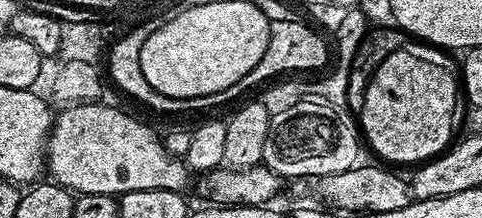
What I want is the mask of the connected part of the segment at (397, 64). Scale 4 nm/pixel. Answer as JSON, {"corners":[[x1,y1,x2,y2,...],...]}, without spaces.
{"corners":[[404,45,396,49,396,53,388,53,384,61,376,69,376,73,370,79,368,89,364,93,364,105,360,112,360,131,370,142,370,147,387,164,412,163,421,165,435,156,441,155,451,146,450,134,454,131,454,110,460,103,460,83,446,66,450,59,445,50,429,45]]}

